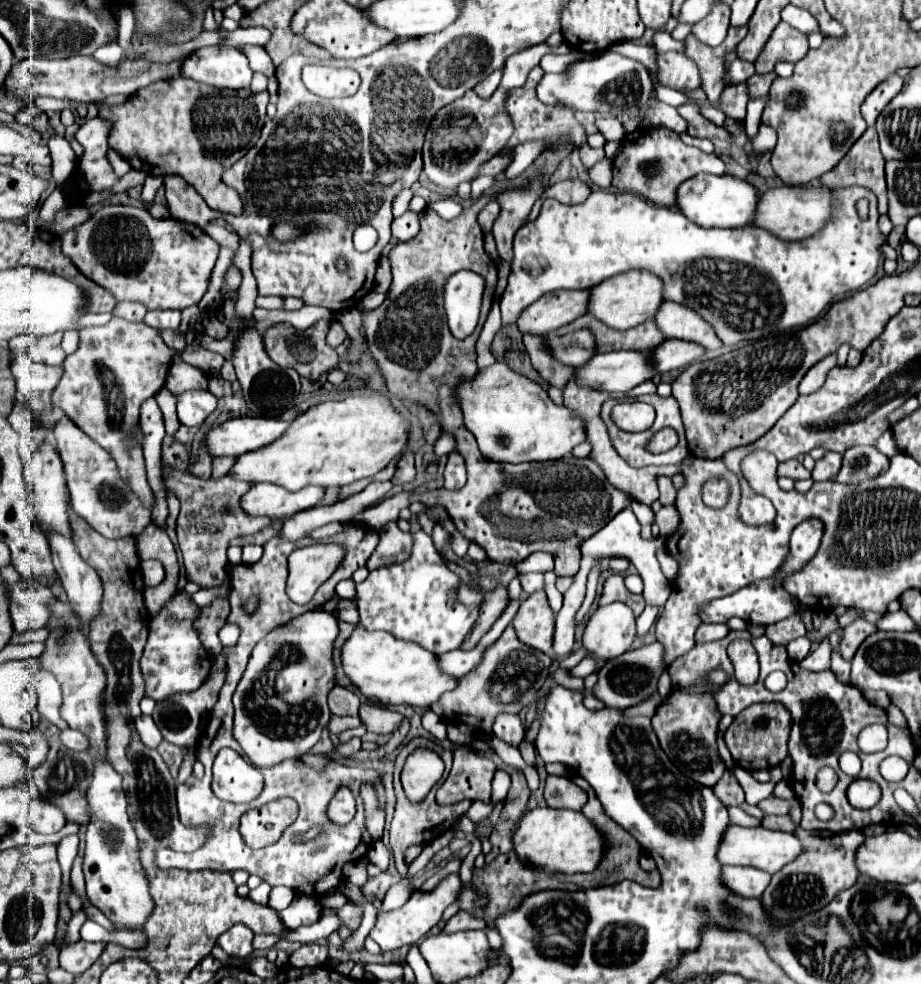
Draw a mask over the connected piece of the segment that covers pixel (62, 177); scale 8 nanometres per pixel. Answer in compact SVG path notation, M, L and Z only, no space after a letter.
M51 137L49 139L49 150L52 155L52 178L57 187L69 181L76 171L77 155L73 153L71 145L63 137Z

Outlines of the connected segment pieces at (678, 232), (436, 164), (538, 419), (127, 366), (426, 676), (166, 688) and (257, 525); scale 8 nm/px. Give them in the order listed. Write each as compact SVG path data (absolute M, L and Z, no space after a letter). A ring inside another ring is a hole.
M847 187L835 191L837 211L829 225L815 237L803 241L783 241L761 227L747 225L741 229L703 229L683 213L671 207L657 207L633 193L593 191L581 205L563 205L555 199L545 199L535 221L523 225L513 241L513 263L509 285L501 297L503 325L517 323L521 311L541 299L541 295L559 289L591 289L603 279L625 273L629 269L647 269L659 275L667 285L667 297L685 303L707 319L723 345L739 341L755 341L773 329L805 327L833 303L835 297L845 297L869 285L883 261L881 247L887 235L879 231L877 199L865 187ZM857 201L869 201L869 217L861 219Z
M539 43L535 47L517 51L515 55L511 55L511 59L507 59L507 63L503 67L501 85L489 99L481 99L471 89L463 97L441 107L427 129L425 145L423 145L423 171L425 171L427 179L445 189L455 189L463 181L473 181L477 177L479 165L489 161L495 153L499 153L499 149L507 143L507 139L513 133L511 119L503 109L505 93L513 87L521 87L525 83L529 71L539 65L543 55L547 55L547 53L561 55L561 49L565 49L565 53L571 53L571 47L567 43L553 45L553 47L549 43Z
M493 363L483 369L471 381L465 381L457 393L465 425L491 461L557 461L587 437L585 419L579 413L565 405L555 405L539 383L511 371L505 363Z
M113 317L103 327L83 329L79 335L79 349L65 359L63 377L51 393L51 403L59 407L83 433L113 455L121 477L143 499L143 505L151 509L153 493L145 477L143 451L131 433L135 433L139 427L141 403L157 395L157 391L165 385L175 351L163 343L157 329L119 317Z
M339 599L337 609L339 620L357 625L355 633L347 639L343 647L341 661L345 673L365 697L375 699L383 705L411 705L419 709L429 709L431 703L435 703L443 693L453 691L457 687L459 677L447 675L439 667L439 657L435 653L419 647L417 643L395 639L391 633L385 631L363 631L357 623L359 612L352 600Z
M181 591L149 623L149 639L141 657L141 671L147 683L147 695L155 701L175 691L195 691L209 675L213 655L203 649L197 631L193 629L197 613L199 607L195 607L189 601L189 595Z
M169 471L165 479L165 487L173 491L183 503L183 511L179 513L179 519L177 519L177 537L183 553L187 581L197 583L201 589L227 585L229 575L225 567L229 563L227 561L229 541L241 535L257 533L259 529L273 523L271 519L255 519L239 507L239 497L247 493L249 487L253 487L253 483L239 483L237 479L233 479L231 473L215 481L215 479L193 477L189 473Z

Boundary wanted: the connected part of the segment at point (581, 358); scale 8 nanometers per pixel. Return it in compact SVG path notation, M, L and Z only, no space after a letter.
M579 329L575 333L567 333L561 337L549 333L547 343L549 343L553 355L561 363L571 365L571 367L581 367L583 363L587 363L597 353L595 337L587 329Z

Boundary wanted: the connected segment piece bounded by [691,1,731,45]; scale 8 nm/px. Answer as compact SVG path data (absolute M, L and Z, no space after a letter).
M717 1L715 7L711 9L711 13L691 27L691 35L695 35L697 39L699 39L699 35L701 37L707 35L707 39L701 39L701 41L721 45L725 35L727 35L727 27L730 26L730 15L730 7L723 5L721 1Z

